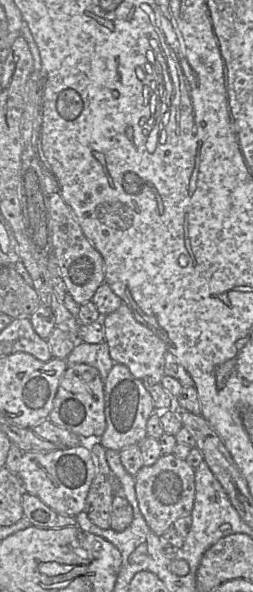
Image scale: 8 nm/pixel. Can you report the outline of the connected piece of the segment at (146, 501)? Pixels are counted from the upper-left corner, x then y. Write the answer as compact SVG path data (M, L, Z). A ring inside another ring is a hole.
M172 454L162 455L151 466L143 466L134 476L138 508L151 531L163 535L178 519L189 516L195 501L195 469Z

